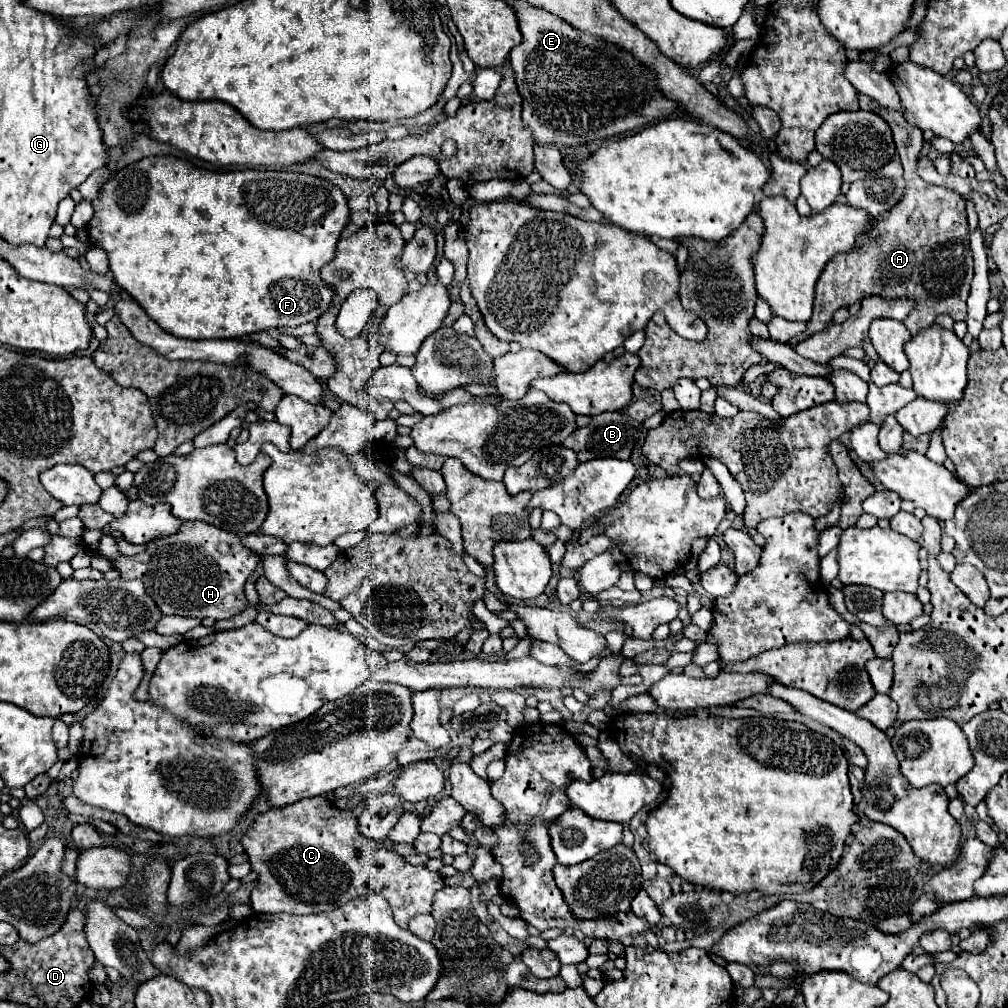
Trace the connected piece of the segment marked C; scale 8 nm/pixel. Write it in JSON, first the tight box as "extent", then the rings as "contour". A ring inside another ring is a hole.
{"extent":[241,796,445,928],"contour":[[[325,796],[259,814],[253,826],[241,836],[241,844],[253,870],[263,876],[251,894],[251,906],[257,914],[325,912],[375,890],[391,904],[395,922],[407,928],[409,918],[431,912],[433,894],[445,886],[437,872],[413,866],[395,852],[377,848],[373,840],[361,836],[353,814],[339,810]]]}

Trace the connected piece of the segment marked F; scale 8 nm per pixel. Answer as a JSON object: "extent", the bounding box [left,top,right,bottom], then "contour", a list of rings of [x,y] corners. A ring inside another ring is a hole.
{"extent":[89,156,351,338],"contour":[[[151,156],[139,162],[133,162],[101,188],[97,200],[93,200],[95,214],[91,218],[91,226],[97,226],[97,236],[89,236],[93,246],[99,246],[109,256],[109,270],[115,282],[127,290],[143,308],[145,312],[161,326],[165,332],[177,338],[243,338],[255,332],[263,332],[269,328],[289,328],[301,326],[307,322],[319,320],[333,300],[333,288],[321,280],[321,268],[335,258],[335,246],[341,238],[343,228],[349,222],[351,210],[347,204],[345,194],[331,182],[299,172],[277,172],[277,170],[235,170],[235,172],[207,172],[199,170],[192,163],[171,156]]]}

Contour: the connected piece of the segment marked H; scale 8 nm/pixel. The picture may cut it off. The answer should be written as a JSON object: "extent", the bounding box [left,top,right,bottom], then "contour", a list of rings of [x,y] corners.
{"extent":[97,522,259,620],"contour":[[[185,522],[181,526],[179,534],[155,540],[153,544],[147,546],[145,552],[141,552],[137,556],[121,558],[113,536],[103,536],[97,550],[99,550],[99,554],[103,552],[107,556],[113,556],[113,566],[121,572],[121,578],[125,578],[125,580],[141,578],[145,582],[147,594],[155,600],[161,614],[177,614],[177,616],[191,616],[191,618],[211,616],[215,620],[223,620],[223,618],[231,618],[231,616],[239,614],[247,606],[243,586],[259,564],[259,556],[253,554],[249,548],[245,548],[241,544],[239,536],[235,536],[233,532],[221,530],[221,528],[213,528],[211,524],[205,524],[205,522]]]}

